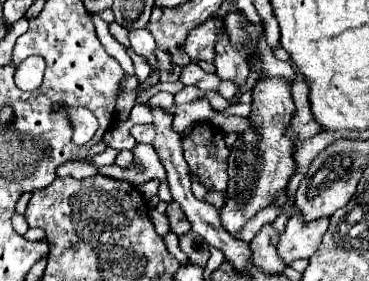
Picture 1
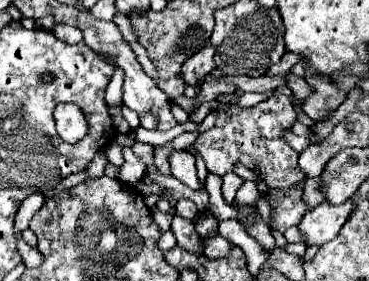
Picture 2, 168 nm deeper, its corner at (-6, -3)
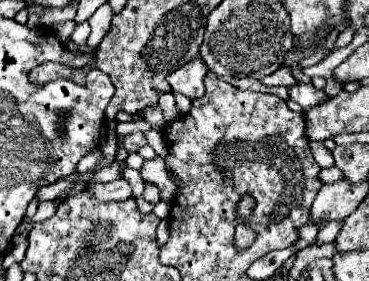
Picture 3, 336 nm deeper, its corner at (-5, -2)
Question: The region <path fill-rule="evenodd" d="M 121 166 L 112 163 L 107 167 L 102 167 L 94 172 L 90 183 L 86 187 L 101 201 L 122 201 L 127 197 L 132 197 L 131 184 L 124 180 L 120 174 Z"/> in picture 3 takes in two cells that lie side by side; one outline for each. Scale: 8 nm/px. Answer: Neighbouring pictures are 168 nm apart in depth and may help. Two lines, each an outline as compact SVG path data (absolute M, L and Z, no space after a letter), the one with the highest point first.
M112 163L107 167L100 166L100 168L98 168L92 175L90 181L109 183L122 177L120 171L121 166L116 163Z
M122 177L109 183L97 183L90 181L86 187L101 201L122 201L132 197L131 184Z

